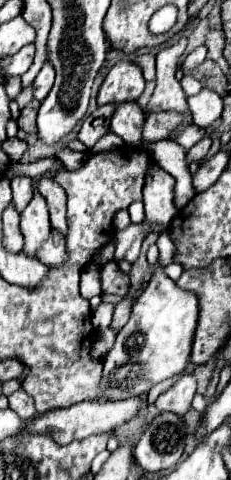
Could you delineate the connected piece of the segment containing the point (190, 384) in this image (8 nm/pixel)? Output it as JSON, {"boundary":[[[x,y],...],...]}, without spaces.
{"boundary":[[[186,374],[168,392],[158,396],[156,408],[160,412],[174,412],[178,416],[184,416],[192,406],[194,394],[196,394],[196,378],[192,374]]]}

